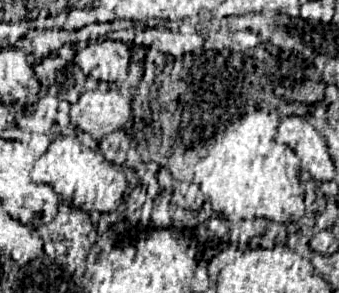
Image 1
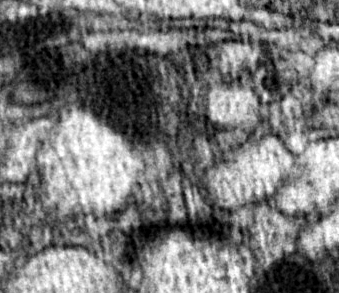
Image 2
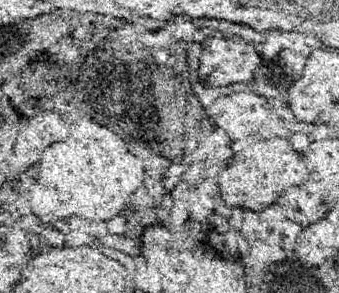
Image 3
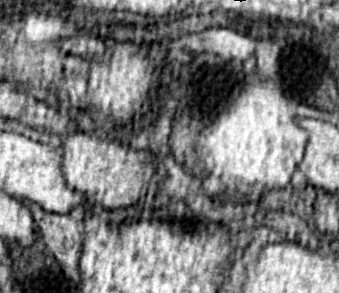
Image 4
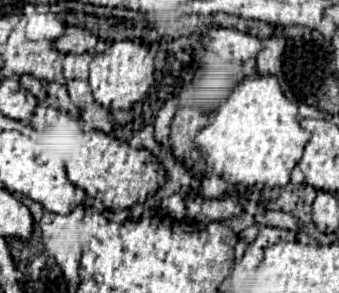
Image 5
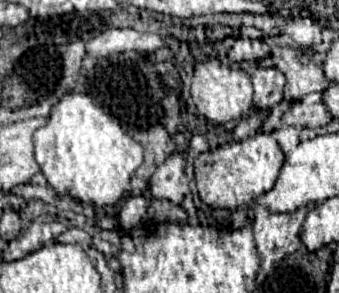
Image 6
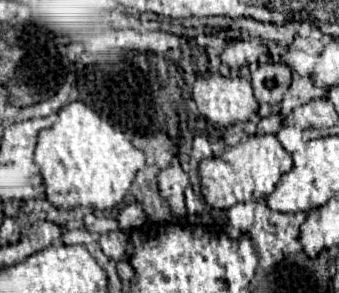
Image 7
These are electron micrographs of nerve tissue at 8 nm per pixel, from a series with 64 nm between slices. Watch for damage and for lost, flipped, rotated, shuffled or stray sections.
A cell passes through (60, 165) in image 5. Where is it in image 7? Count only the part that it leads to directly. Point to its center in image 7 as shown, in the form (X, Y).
(327, 165)

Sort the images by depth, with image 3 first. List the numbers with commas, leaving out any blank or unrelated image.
3, 1, 2, 7, 6, 4, 5

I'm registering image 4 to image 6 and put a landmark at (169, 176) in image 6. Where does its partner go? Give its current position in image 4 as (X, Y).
(169, 176)

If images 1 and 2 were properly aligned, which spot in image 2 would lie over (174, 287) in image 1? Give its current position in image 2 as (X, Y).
(164, 287)

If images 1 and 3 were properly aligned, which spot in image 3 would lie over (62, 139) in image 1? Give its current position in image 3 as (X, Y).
(276, 139)

